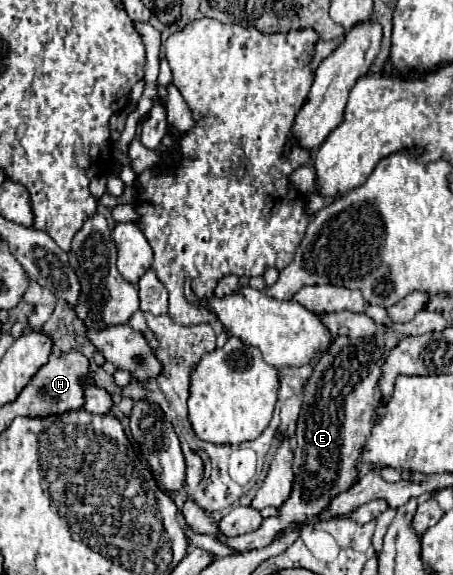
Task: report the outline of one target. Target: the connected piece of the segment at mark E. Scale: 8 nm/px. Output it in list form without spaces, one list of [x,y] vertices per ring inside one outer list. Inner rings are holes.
[[[384,332],[382,336],[370,336],[370,338],[350,338],[350,336],[338,336],[332,344],[332,348],[320,358],[320,362],[314,366],[312,376],[306,382],[304,388],[304,402],[302,402],[302,412],[298,418],[298,428],[296,428],[296,440],[298,444],[294,446],[294,488],[290,498],[278,508],[278,518],[266,518],[262,522],[262,526],[256,532],[250,534],[242,534],[242,536],[222,536],[222,532],[218,532],[218,522],[196,504],[194,498],[188,498],[182,506],[182,514],[186,518],[186,524],[196,532],[196,534],[212,534],[218,542],[226,544],[228,548],[236,550],[236,552],[246,552],[252,548],[264,548],[266,544],[270,544],[278,532],[290,528],[296,522],[304,522],[310,520],[314,516],[318,516],[330,502],[330,498],[334,498],[336,494],[348,490],[356,478],[360,476],[360,472],[356,470],[356,460],[362,452],[362,446],[372,430],[372,418],[374,418],[374,406],[380,400],[380,388],[378,388],[378,380],[382,376],[382,364],[386,362],[390,350],[394,348],[394,344],[400,342],[400,336]]]

